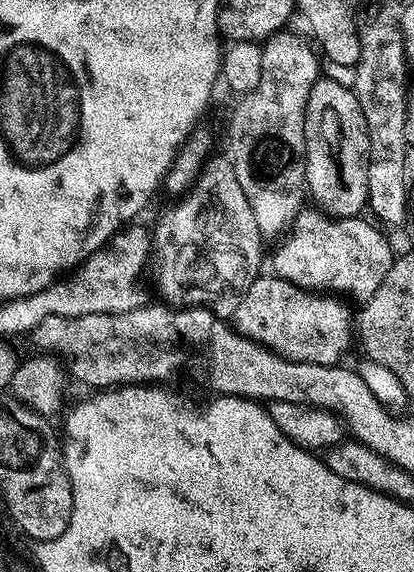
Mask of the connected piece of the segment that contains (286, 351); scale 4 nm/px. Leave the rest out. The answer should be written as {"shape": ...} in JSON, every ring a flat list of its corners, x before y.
{"shape":[[254,278,246,287,236,313,231,316,232,326,284,359,328,367,340,364,341,354,349,347,351,311,349,315,341,301,328,294,306,291,285,279,268,278]]}

